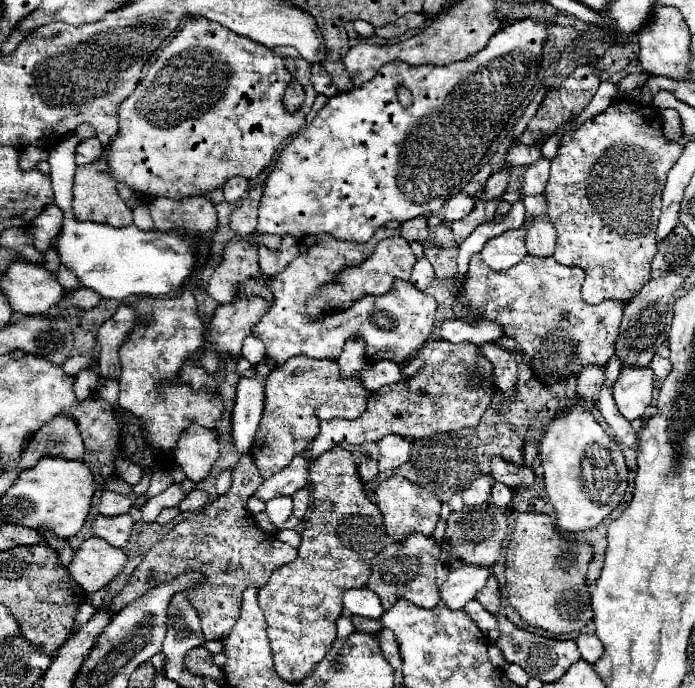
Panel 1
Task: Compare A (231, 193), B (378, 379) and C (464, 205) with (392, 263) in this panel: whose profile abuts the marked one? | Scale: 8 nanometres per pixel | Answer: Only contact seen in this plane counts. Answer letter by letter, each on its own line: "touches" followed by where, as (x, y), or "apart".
A: apart
B: apart
C: apart

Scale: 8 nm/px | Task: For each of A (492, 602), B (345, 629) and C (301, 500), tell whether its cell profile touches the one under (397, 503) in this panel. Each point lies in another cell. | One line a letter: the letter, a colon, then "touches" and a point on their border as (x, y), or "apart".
A: apart
B: apart
C: apart

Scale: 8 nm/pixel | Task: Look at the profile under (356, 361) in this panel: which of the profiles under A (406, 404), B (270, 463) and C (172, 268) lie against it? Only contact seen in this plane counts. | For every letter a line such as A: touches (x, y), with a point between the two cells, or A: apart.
A: apart
B: touches (340, 371)
C: apart

